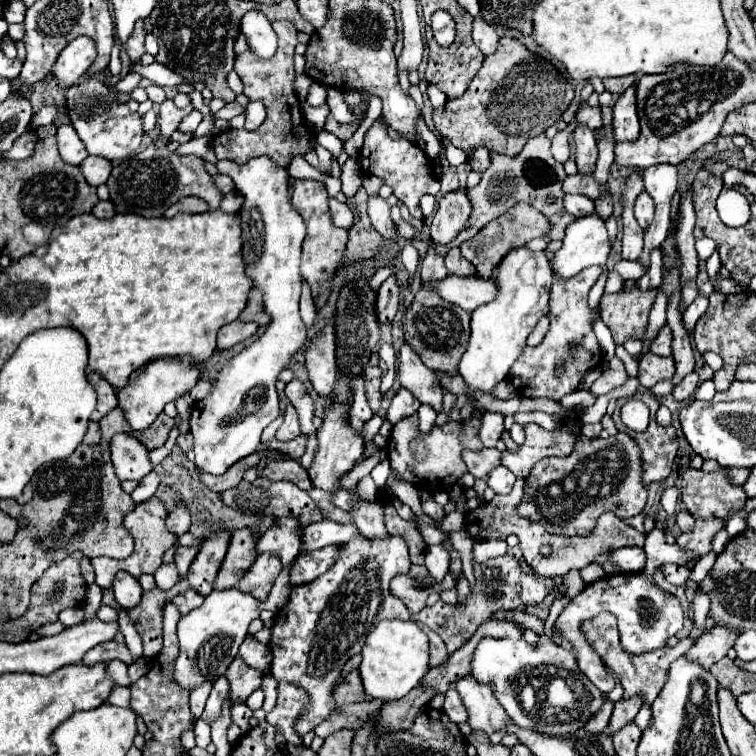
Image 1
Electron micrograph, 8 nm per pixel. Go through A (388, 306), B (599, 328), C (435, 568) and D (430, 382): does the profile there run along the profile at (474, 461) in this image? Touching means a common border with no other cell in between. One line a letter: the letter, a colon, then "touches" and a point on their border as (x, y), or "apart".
A: apart
B: apart
C: apart
D: apart

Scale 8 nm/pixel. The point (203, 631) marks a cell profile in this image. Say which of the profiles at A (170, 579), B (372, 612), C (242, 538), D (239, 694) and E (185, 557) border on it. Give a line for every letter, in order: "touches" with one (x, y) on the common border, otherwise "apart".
A: apart
B: touches (286, 600)
C: touches (226, 588)
D: touches (231, 662)
E: apart

